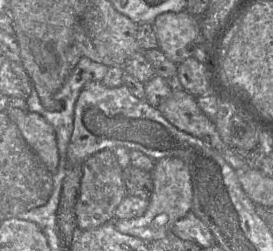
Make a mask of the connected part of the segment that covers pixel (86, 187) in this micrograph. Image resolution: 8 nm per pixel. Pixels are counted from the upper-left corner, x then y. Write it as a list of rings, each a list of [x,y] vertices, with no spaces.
[[[110,149],[99,151],[88,157],[83,163],[83,176],[79,196],[76,203],[76,218],[79,230],[97,228],[107,222],[114,221],[115,211],[127,196],[123,179],[123,169]]]

